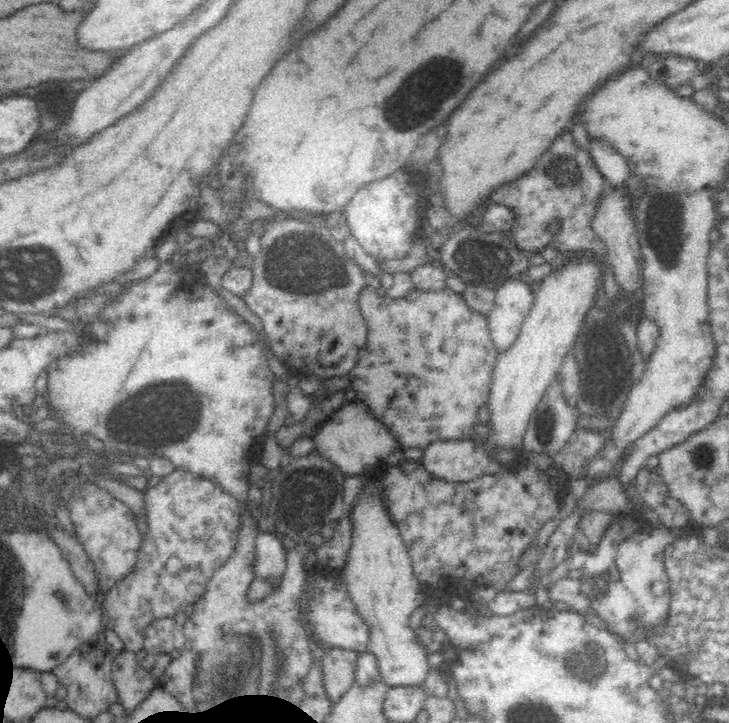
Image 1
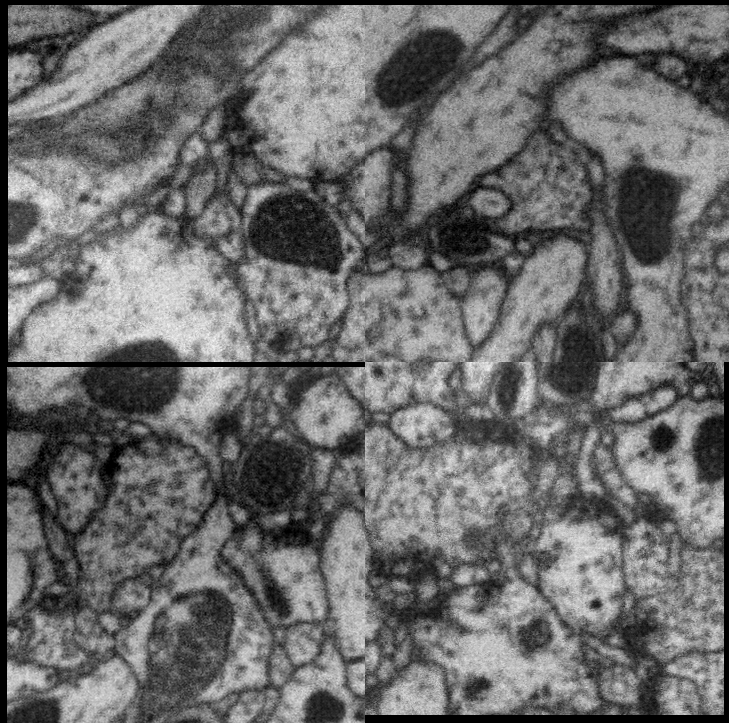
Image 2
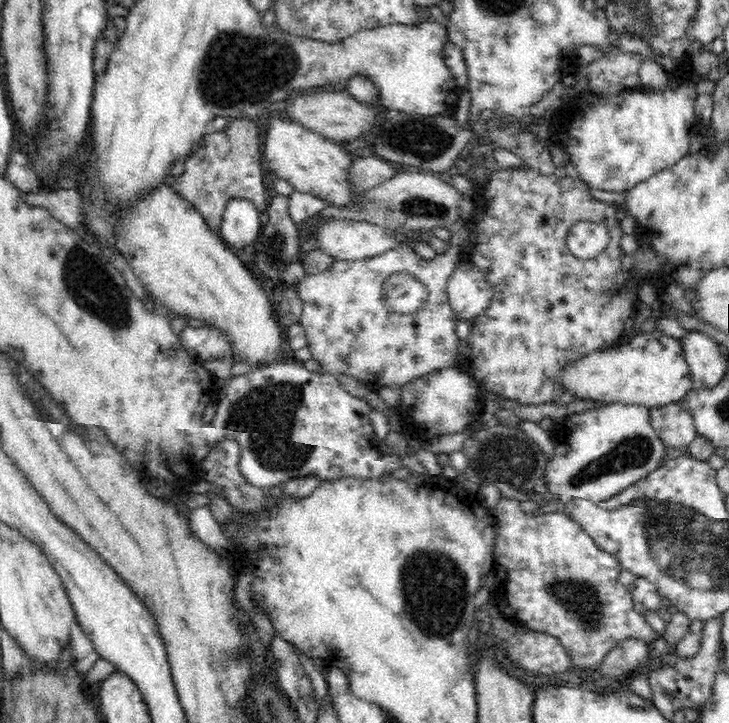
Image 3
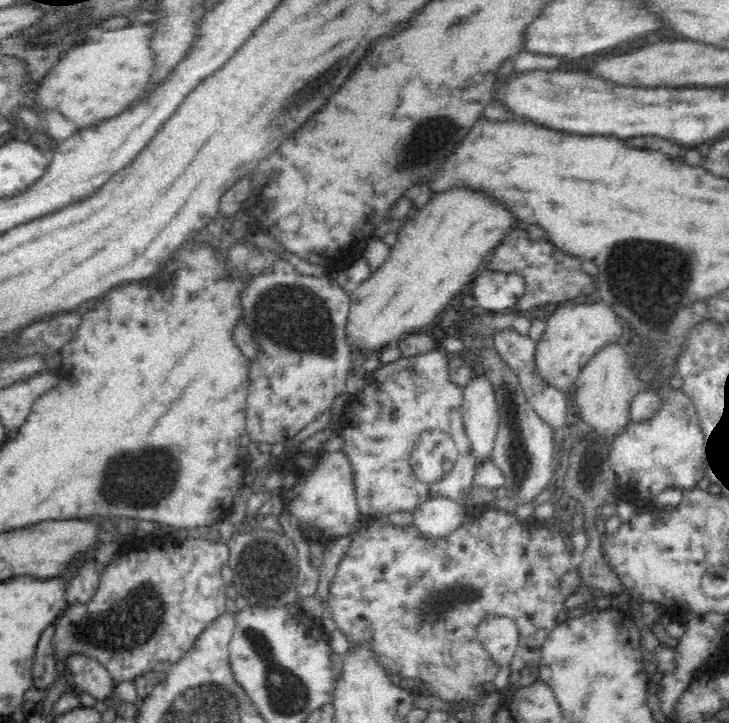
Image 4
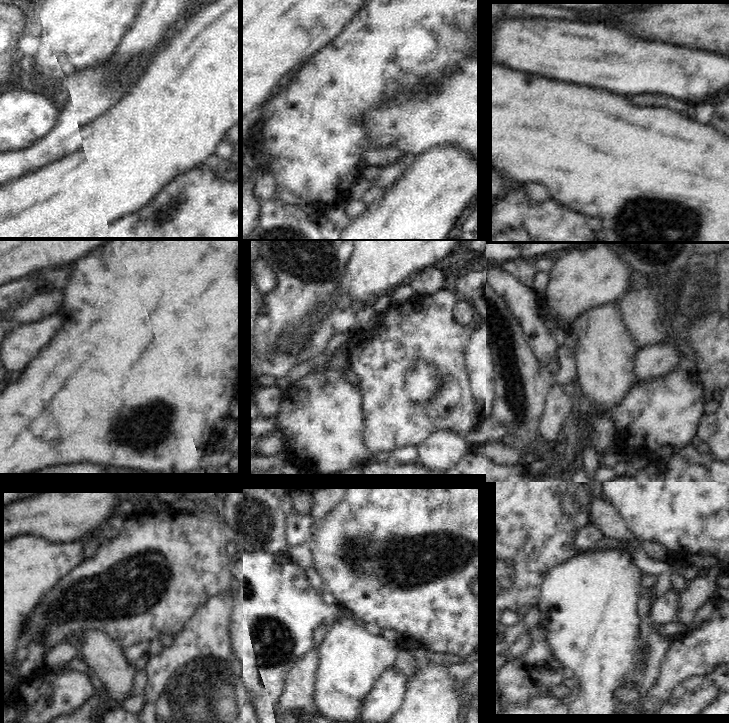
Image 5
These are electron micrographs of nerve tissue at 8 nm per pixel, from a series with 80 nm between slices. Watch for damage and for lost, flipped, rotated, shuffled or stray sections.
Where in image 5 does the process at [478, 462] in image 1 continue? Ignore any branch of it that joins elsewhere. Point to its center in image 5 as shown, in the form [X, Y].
[441, 451]

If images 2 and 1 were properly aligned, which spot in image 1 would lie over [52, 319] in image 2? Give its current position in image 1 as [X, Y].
[70, 364]

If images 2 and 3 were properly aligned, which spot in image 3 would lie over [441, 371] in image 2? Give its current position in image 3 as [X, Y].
[418, 272]

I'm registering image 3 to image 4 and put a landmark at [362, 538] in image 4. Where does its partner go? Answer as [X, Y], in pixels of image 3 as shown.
[481, 368]

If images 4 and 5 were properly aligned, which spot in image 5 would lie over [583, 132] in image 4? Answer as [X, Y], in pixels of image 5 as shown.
[594, 85]

